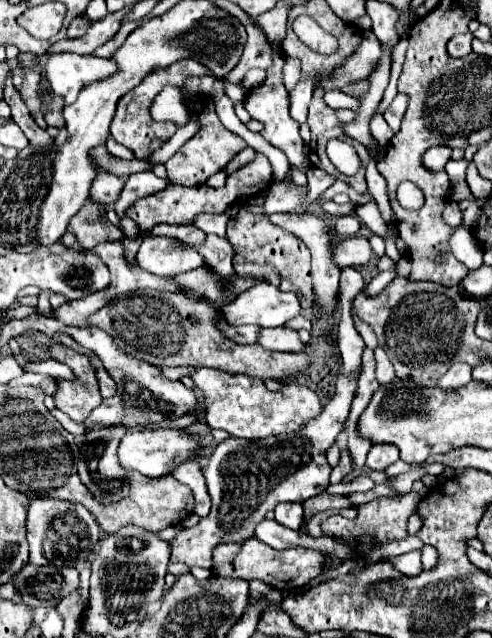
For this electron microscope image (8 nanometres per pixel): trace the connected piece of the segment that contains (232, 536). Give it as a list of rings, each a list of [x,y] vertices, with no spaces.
[[[345,267],[340,274],[340,299],[342,306],[341,325],[337,331],[337,347],[343,357],[343,367],[337,379],[337,393],[325,405],[323,413],[307,423],[305,429],[297,433],[285,433],[279,437],[267,437],[259,441],[247,441],[231,437],[217,445],[209,463],[203,471],[209,495],[213,499],[211,513],[203,517],[195,527],[181,529],[175,539],[169,541],[171,545],[171,561],[185,563],[189,567],[211,567],[211,551],[219,543],[229,541],[243,541],[255,535],[257,523],[265,519],[265,513],[275,509],[277,503],[295,501],[303,503],[319,493],[325,491],[329,485],[331,467],[325,459],[327,449],[335,443],[337,435],[343,431],[345,419],[351,411],[351,401],[355,397],[357,379],[353,373],[361,367],[361,353],[363,353],[363,339],[353,327],[351,319],[351,305],[364,288],[361,274],[352,267]]]

